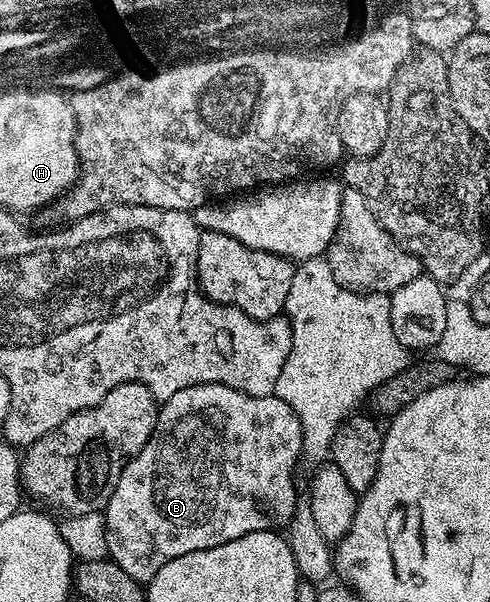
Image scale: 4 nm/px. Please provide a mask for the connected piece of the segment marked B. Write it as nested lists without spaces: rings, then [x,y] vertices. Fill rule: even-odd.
[[[201,383],[192,385],[188,389],[180,389],[180,393],[176,393],[171,399],[167,399],[161,404],[154,436],[147,441],[144,449],[140,449],[140,453],[136,453],[127,461],[125,469],[120,473],[120,481],[116,481],[116,489],[112,489],[112,497],[104,512],[106,550],[109,558],[113,559],[116,565],[120,565],[120,569],[124,569],[124,573],[128,573],[128,577],[145,585],[150,582],[157,571],[164,569],[164,565],[168,565],[168,561],[172,561],[176,557],[184,557],[184,553],[212,549],[216,545],[224,545],[228,541],[236,541],[236,537],[244,537],[248,533],[289,528],[290,519],[293,518],[294,511],[300,505],[298,487],[294,484],[294,470],[300,467],[301,458],[302,430],[300,421],[296,417],[296,413],[292,413],[288,404],[277,395],[252,397],[248,393],[219,383]]]

